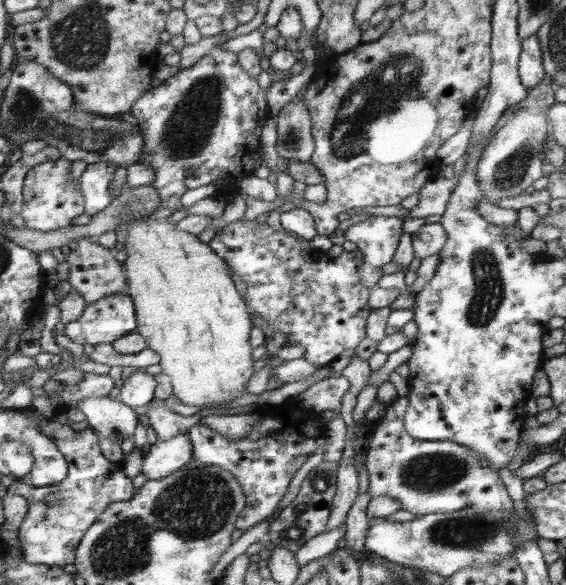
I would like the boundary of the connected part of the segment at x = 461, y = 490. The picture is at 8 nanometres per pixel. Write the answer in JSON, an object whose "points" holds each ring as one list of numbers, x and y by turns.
{"points":[[397,397,392,403,387,404,385,413,372,426,370,426,368,449,365,454,365,469,369,479,369,496,390,496,393,500,403,505,403,510,421,516,431,513,447,513,466,510,468,507,477,509,501,510,505,513,515,511,513,501,508,495,507,488,500,478,498,471,492,468,476,451,466,445,446,442,422,442,411,437,406,430,405,417,410,409,410,400,407,397]]}

